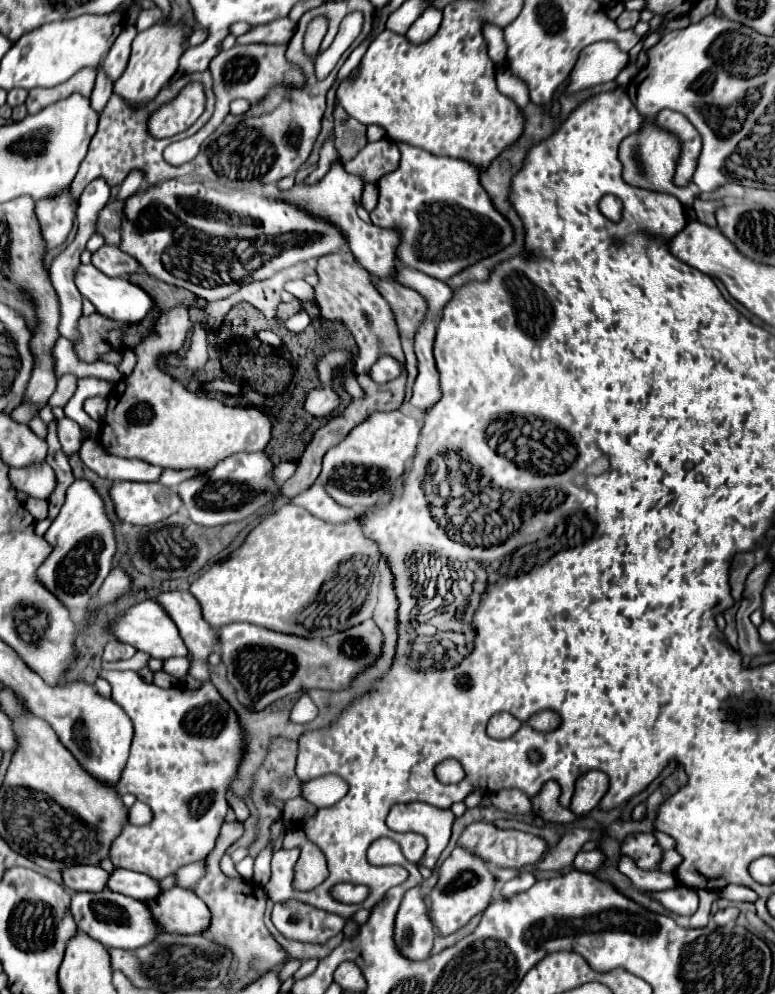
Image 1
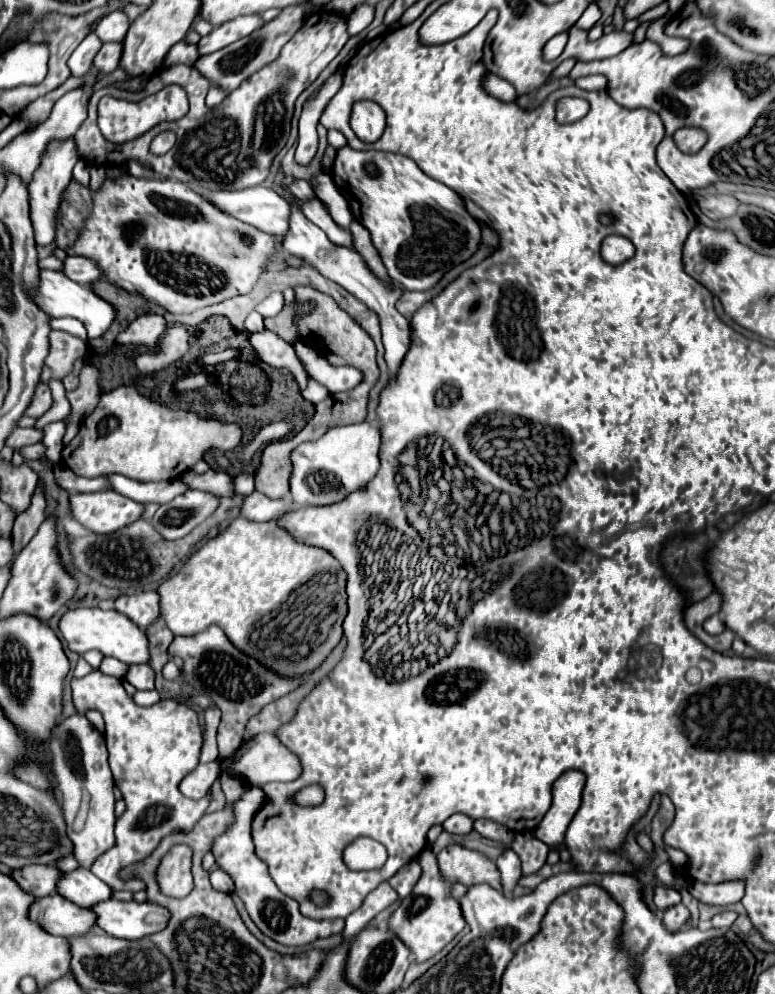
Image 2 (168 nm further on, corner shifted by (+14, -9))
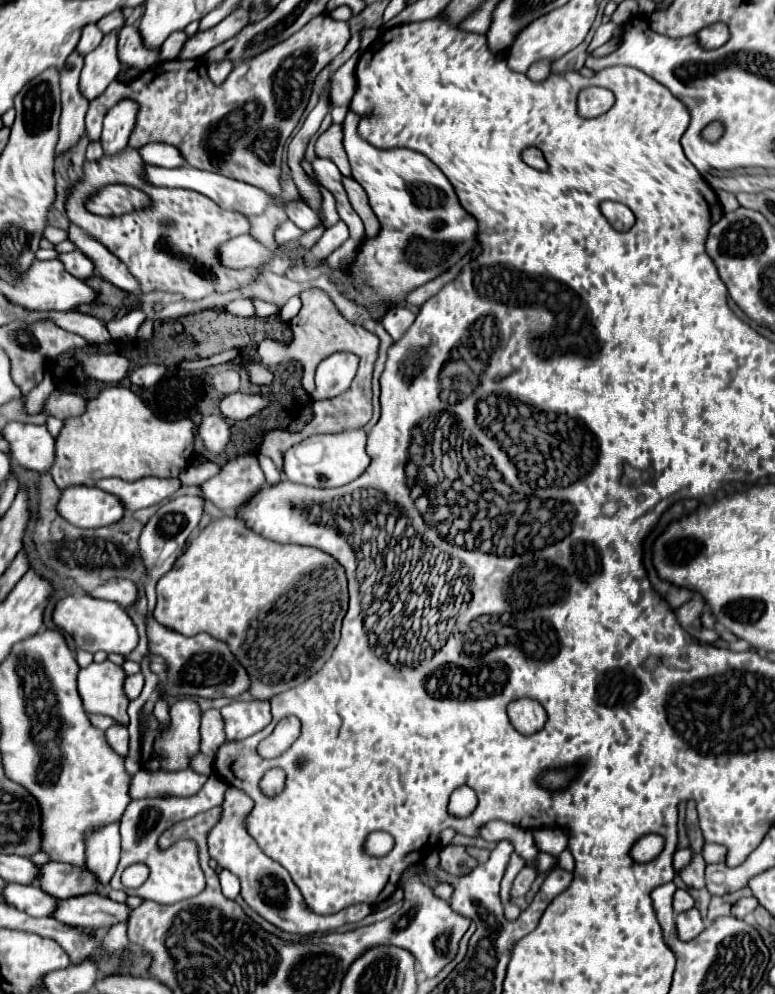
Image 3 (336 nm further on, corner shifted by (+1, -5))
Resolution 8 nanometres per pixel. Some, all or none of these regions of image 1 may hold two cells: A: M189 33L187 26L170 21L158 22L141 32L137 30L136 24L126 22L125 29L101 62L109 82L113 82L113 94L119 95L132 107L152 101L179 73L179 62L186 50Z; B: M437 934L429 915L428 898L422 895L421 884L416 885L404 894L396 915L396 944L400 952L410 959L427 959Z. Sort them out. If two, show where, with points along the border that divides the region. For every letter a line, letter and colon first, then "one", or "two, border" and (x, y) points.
A: two, border (139, 32), (131, 42), (127, 64), (114, 82)
B: one

